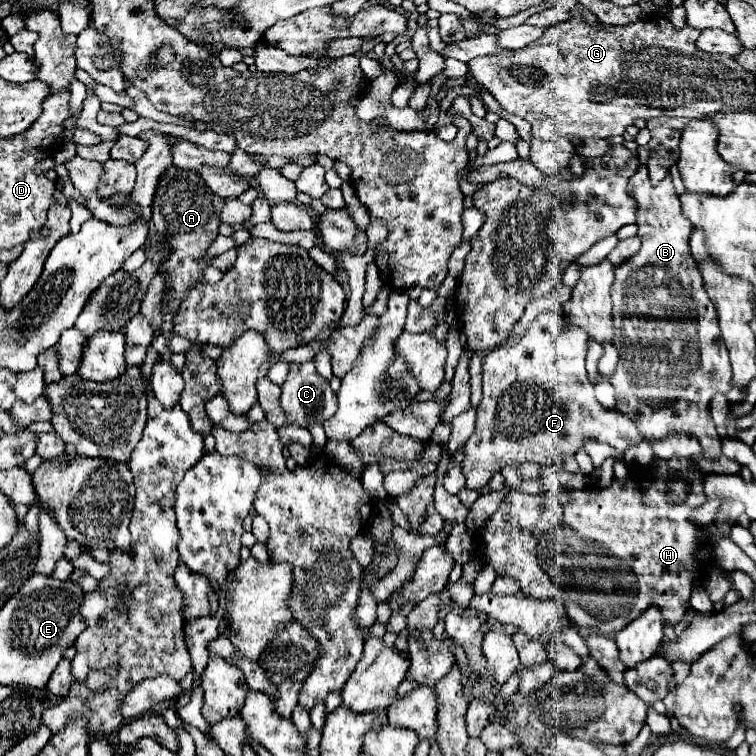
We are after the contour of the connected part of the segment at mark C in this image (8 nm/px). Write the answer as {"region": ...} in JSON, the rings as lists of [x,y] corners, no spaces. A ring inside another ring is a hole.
{"region":[[[293,362],[281,388],[281,406],[293,424],[309,426],[323,422],[337,410],[337,398],[329,382],[315,370],[315,362]]]}

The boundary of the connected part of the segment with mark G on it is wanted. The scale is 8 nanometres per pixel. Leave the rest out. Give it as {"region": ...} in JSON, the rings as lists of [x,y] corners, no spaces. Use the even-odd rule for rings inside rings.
{"region":[[[579,4],[579,8],[571,10],[569,20],[551,26],[541,40],[529,44],[527,48],[503,50],[493,56],[473,58],[467,66],[473,80],[483,90],[491,92],[505,112],[515,114],[531,124],[533,138],[609,138],[621,136],[625,126],[631,126],[637,118],[645,122],[657,116],[703,118],[715,112],[749,108],[749,98],[755,92],[755,76],[743,70],[735,58],[697,50],[697,36],[699,30],[689,26],[677,30],[667,18],[661,18],[659,14],[627,26],[603,24],[589,8]]]}

